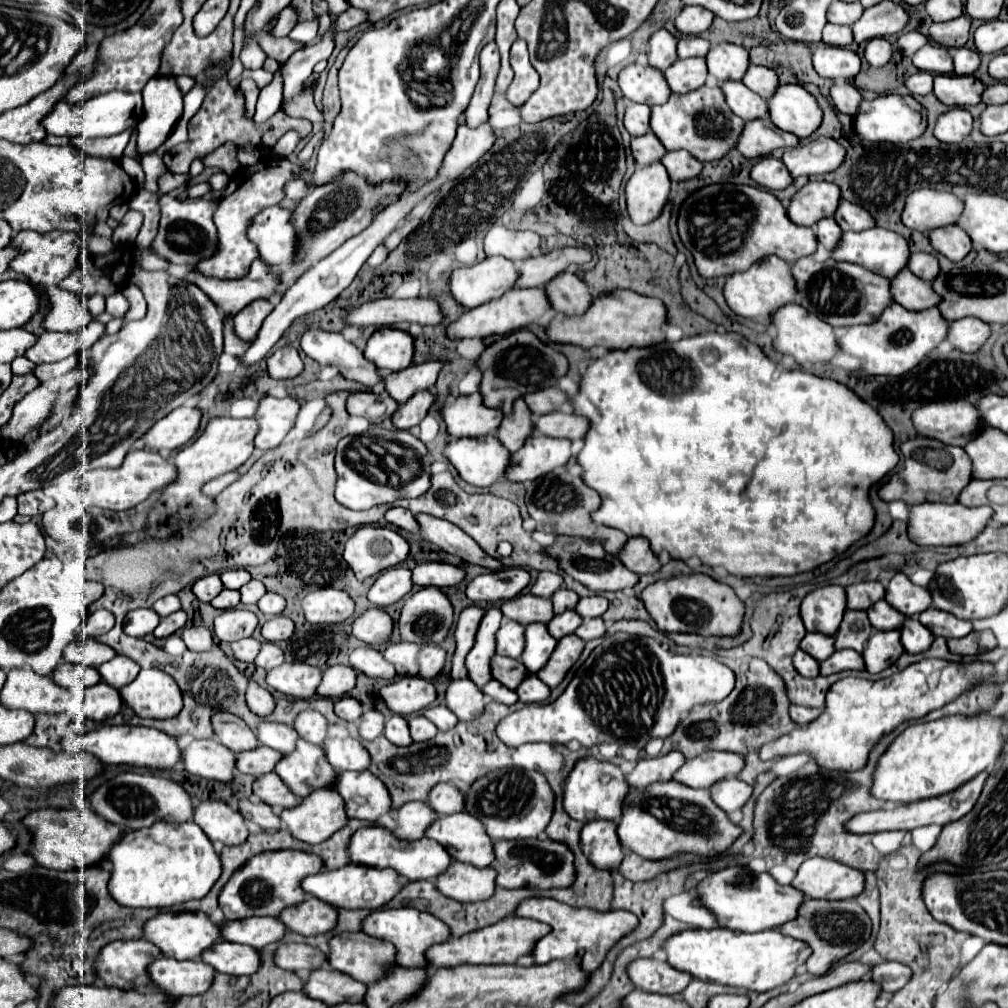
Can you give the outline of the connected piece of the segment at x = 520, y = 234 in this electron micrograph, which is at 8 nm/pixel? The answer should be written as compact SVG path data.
M492 225L484 237L486 255L502 255L514 263L538 251L540 237L532 231L512 231L504 225Z

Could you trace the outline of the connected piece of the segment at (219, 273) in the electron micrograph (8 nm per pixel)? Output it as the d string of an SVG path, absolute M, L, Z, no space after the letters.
M264 157L252 167L242 167L234 177L230 179L224 197L218 201L218 211L214 213L214 223L218 227L218 241L220 249L212 259L204 259L196 265L196 271L202 271L204 275L214 275L218 279L238 279L244 277L250 263L258 257L258 249L254 243L248 241L246 229L250 219L262 211L264 207L276 205L284 199L284 183L290 179L298 179L302 175L302 169L298 163L292 163L284 157Z

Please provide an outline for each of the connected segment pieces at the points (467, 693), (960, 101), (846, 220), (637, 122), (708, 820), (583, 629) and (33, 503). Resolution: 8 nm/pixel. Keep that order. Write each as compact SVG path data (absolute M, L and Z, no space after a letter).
M452 679L446 689L446 707L460 719L468 721L484 711L484 693L470 679Z
M936 75L934 77L934 95L944 105L976 105L984 85L972 75Z
M846 199L840 201L840 205L834 213L834 219L842 227L842 231L862 231L862 229L874 227L872 215L864 207L850 203Z
M628 103L626 113L624 113L624 127L628 129L630 135L644 135L650 131L650 107L648 105L638 105L638 103Z
M678 781L630 789L622 805L622 817L616 825L620 843L646 859L672 857L678 851L692 851L712 857L722 853L740 835L740 829L728 821L720 807L712 803L708 789L692 789Z
M594 617L594 619L584 619L582 625L578 627L578 631L574 631L580 639L584 641L590 641L590 639L598 639L598 637L604 637L606 633L606 627L604 627L604 621L600 617Z
M40 489L38 491L30 491L30 493L22 493L16 499L18 499L18 513L20 515L28 515L28 517L42 515L48 509L54 507L54 499L46 497Z

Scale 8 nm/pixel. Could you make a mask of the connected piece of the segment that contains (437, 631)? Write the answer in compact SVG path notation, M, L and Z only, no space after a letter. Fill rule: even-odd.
M424 587L410 593L402 605L398 631L402 641L438 645L452 625L452 605L438 587Z

